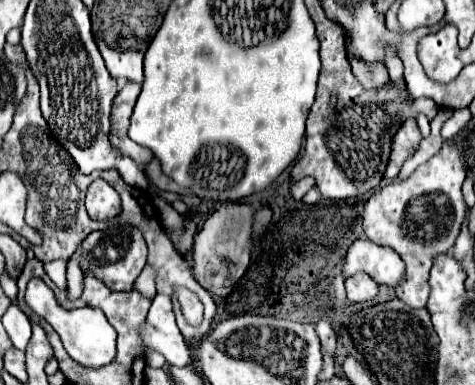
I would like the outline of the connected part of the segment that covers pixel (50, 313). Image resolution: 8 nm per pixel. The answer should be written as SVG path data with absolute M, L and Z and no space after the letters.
M33 277L27 285L27 295L25 295L25 301L27 305L39 315L43 317L61 337L63 341L63 347L65 351L69 353L69 357L73 361L77 361L79 365L83 367L89 367L89 369L99 369L99 367L105 367L109 365L115 355L117 355L117 349L115 349L115 329L111 327L111 323L107 321L107 317L99 311L99 309L89 309L89 307L83 307L83 309L63 309L53 291L43 283L43 279L37 279Z

